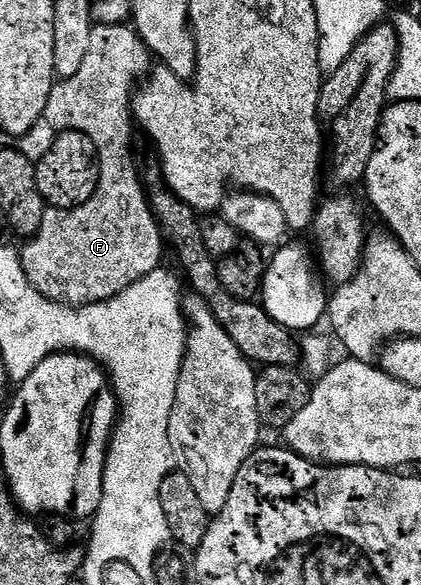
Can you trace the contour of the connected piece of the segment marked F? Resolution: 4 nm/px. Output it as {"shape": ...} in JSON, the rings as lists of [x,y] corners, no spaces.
{"shape":[[[128,23],[97,24],[91,30],[91,47],[87,50],[87,59],[83,61],[83,66],[79,69],[79,74],[75,74],[69,80],[61,80],[60,82],[54,83],[53,89],[51,90],[51,98],[47,98],[47,110],[43,117],[44,120],[51,122],[51,126],[57,129],[58,132],[70,131],[87,134],[87,138],[91,138],[91,142],[95,142],[95,150],[99,154],[99,162],[101,163],[99,186],[95,190],[93,197],[86,204],[78,208],[46,207],[45,213],[43,214],[43,226],[39,228],[36,236],[24,241],[25,249],[22,247],[19,252],[21,265],[31,282],[31,286],[35,286],[35,290],[39,290],[39,294],[43,294],[48,300],[54,300],[57,304],[80,306],[83,304],[98,304],[104,300],[110,300],[118,296],[123,290],[127,290],[127,286],[135,286],[135,282],[147,278],[147,274],[151,274],[156,268],[162,267],[161,244],[163,248],[163,233],[161,231],[161,225],[157,223],[157,216],[153,212],[153,207],[149,204],[146,185],[143,183],[143,180],[141,184],[141,176],[137,173],[137,160],[133,157],[133,128],[135,132],[135,117],[132,110],[133,97],[139,81],[150,71],[151,63],[149,64],[149,60],[151,61],[149,48],[141,41],[141,35],[137,33],[136,28],[130,26]]]}

